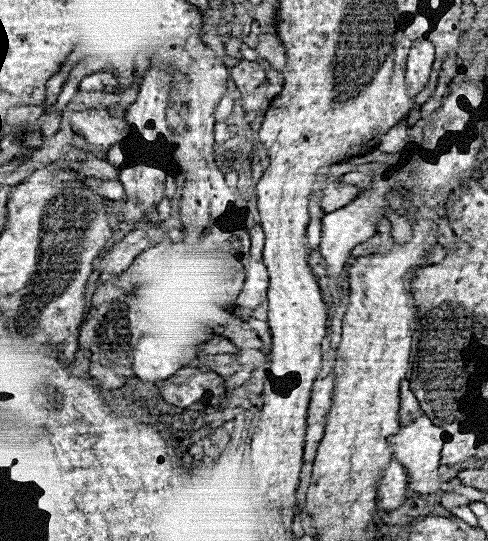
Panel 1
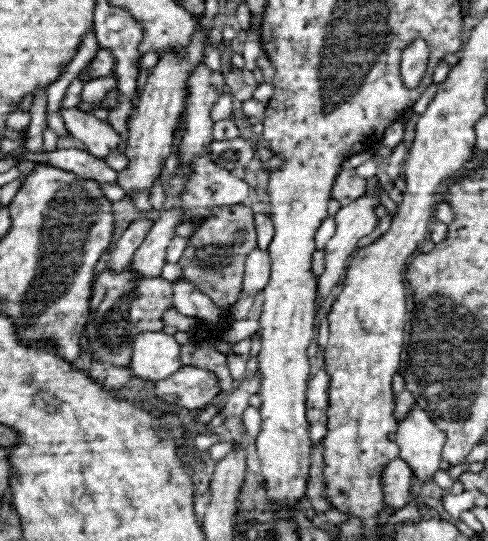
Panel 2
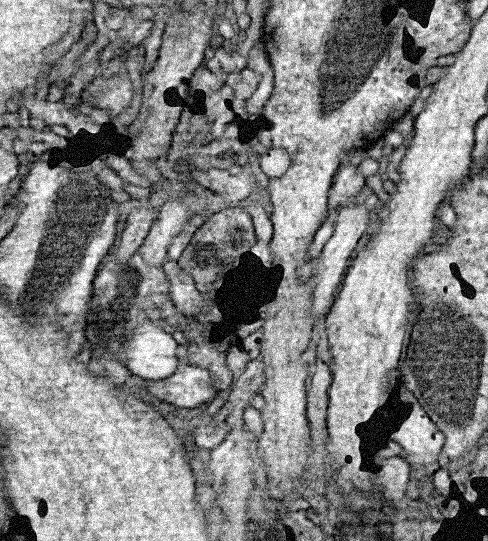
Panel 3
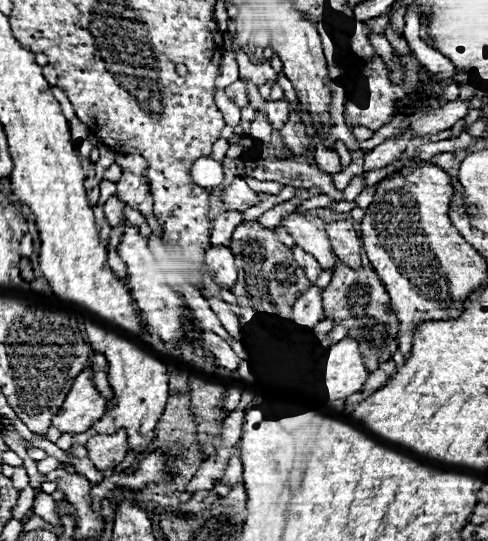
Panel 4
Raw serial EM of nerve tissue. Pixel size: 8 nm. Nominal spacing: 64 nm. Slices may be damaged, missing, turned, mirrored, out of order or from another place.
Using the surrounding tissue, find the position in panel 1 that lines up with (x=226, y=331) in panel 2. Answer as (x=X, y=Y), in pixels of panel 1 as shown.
(x=232, y=332)

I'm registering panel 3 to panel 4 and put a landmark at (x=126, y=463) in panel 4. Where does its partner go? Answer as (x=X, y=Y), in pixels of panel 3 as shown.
(x=368, y=486)

